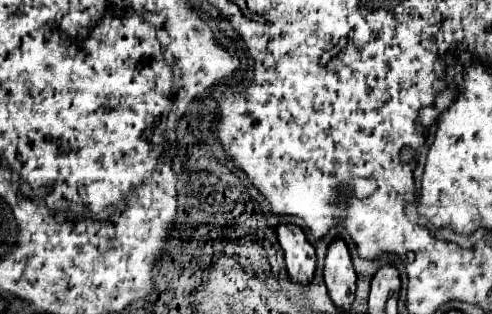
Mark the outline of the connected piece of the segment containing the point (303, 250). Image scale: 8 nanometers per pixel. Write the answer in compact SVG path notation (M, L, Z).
M279 225L277 239L285 253L287 273L293 283L309 283L315 275L315 247L297 225Z

